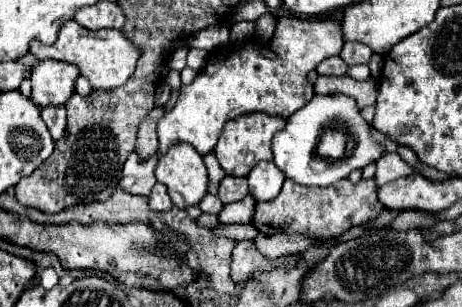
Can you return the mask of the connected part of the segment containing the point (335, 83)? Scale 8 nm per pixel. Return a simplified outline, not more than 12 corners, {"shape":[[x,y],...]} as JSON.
{"shape":[[319,77],[315,91],[343,93],[369,107],[377,97],[373,77],[357,81],[345,77]]}

